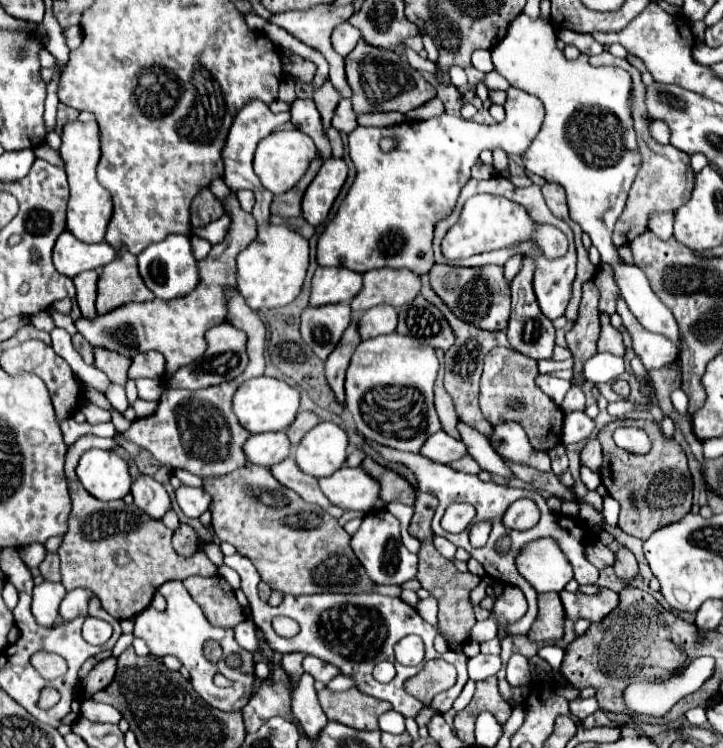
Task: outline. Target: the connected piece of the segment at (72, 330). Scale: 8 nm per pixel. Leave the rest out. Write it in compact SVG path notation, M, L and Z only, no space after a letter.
M52 310L50 314L52 314L52 318L54 318L54 324L56 324L58 328L64 328L64 330L66 330L66 332L68 332L70 336L74 336L74 334L78 332L70 316L64 316L64 314L60 314L60 312L56 312L56 310Z

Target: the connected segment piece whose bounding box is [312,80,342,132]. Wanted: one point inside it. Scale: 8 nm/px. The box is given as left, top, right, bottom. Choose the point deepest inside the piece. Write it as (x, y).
(326, 97)

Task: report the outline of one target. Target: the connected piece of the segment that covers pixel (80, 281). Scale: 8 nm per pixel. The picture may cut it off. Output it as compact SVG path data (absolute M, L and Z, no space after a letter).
M88 270L78 276L74 276L74 286L76 286L76 302L82 310L84 318L94 318L96 316L96 280L98 280L98 270Z

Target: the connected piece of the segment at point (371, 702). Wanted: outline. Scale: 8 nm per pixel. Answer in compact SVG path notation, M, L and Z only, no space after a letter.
M324 688L318 692L318 700L328 720L368 732L378 730L378 718L392 708L388 702L360 694L356 688L346 692L330 692Z

